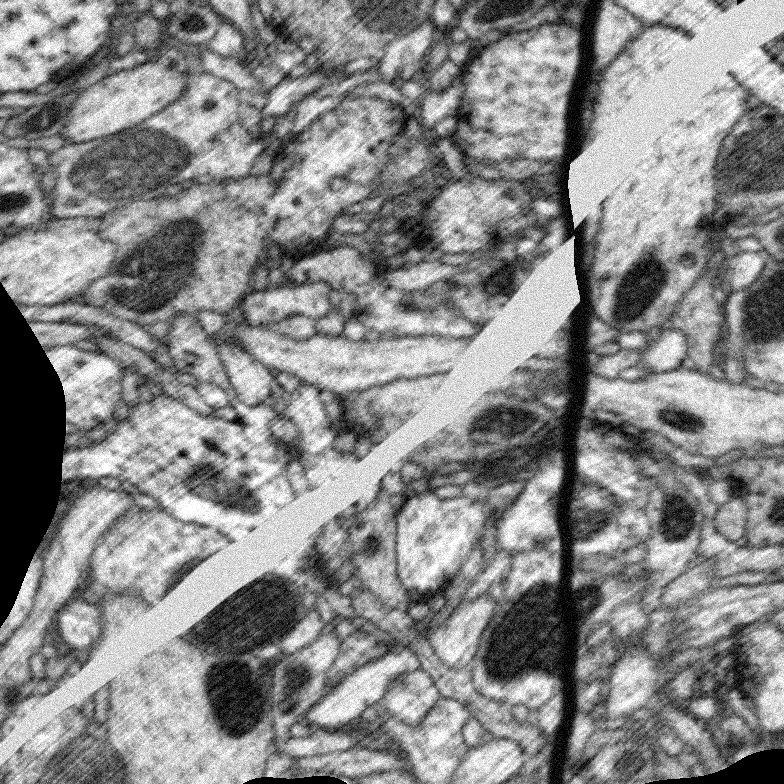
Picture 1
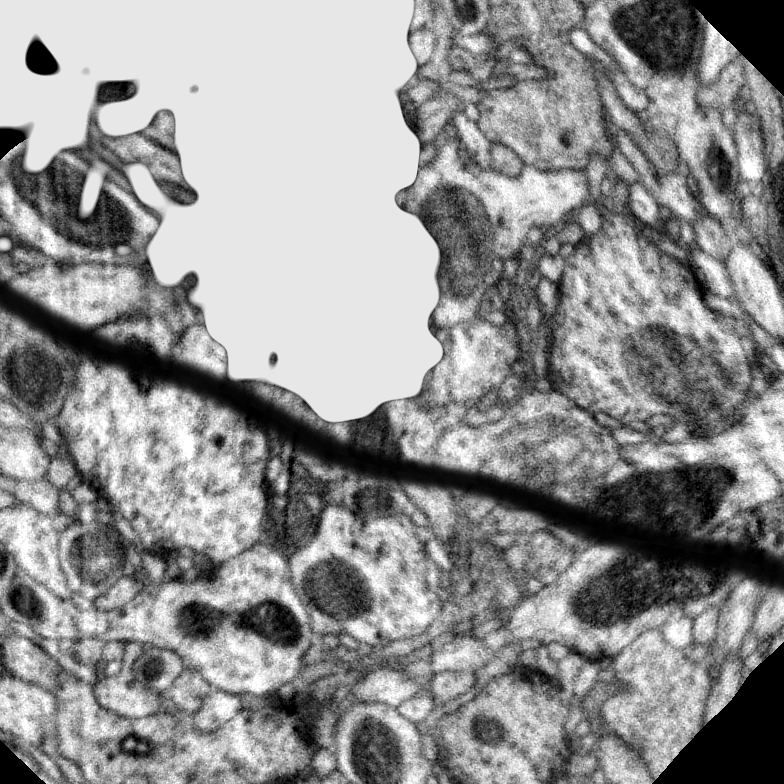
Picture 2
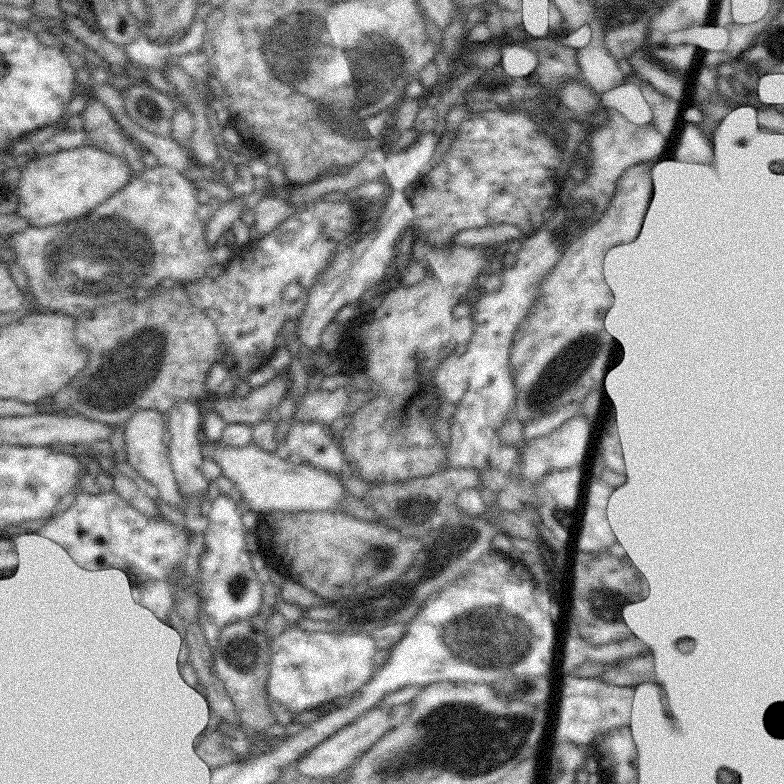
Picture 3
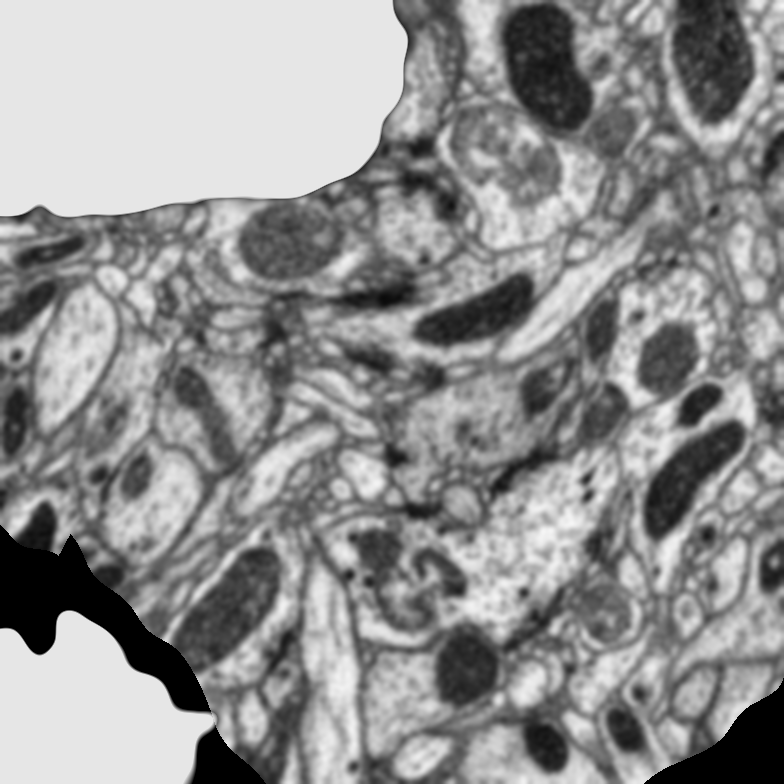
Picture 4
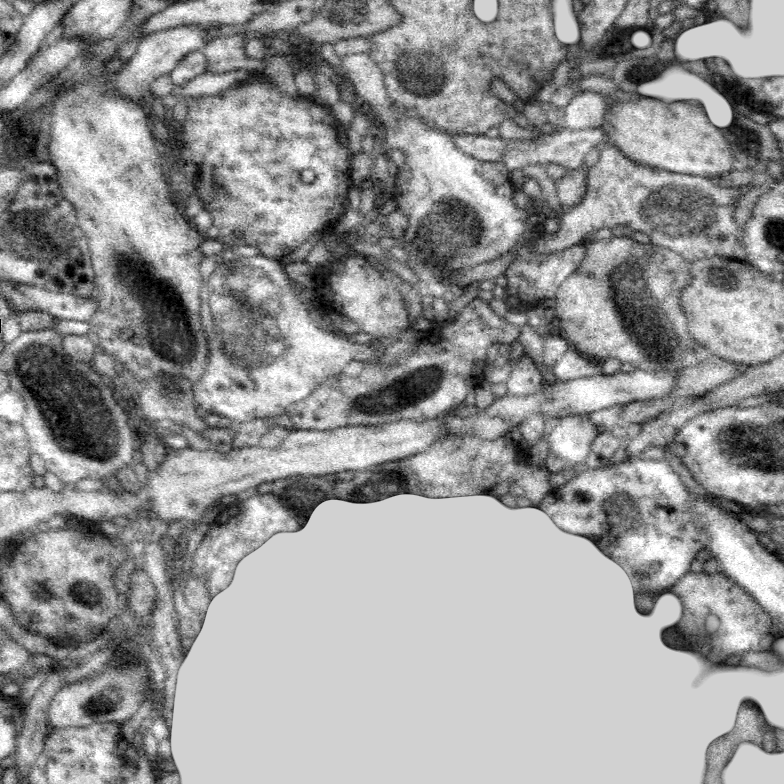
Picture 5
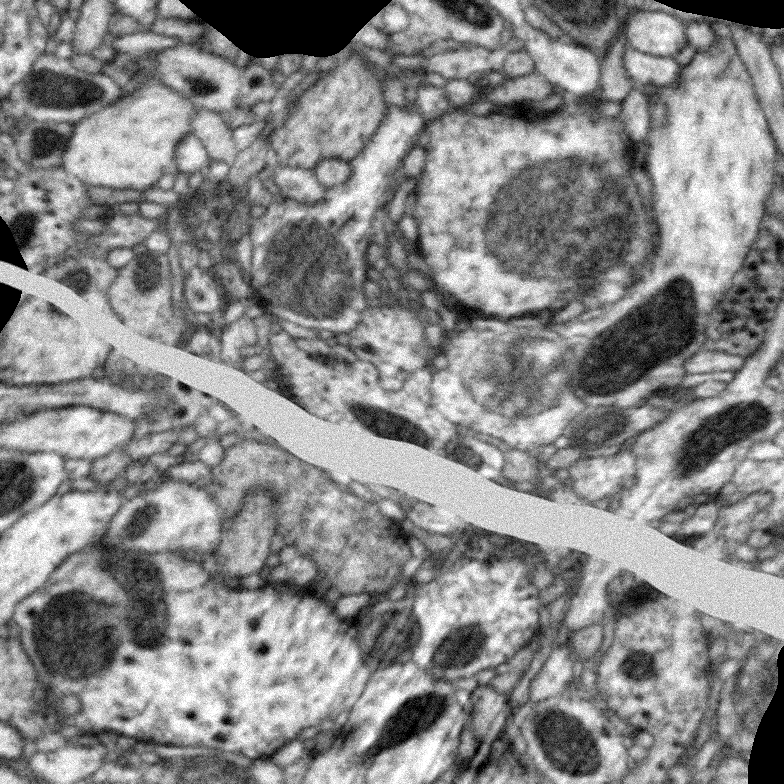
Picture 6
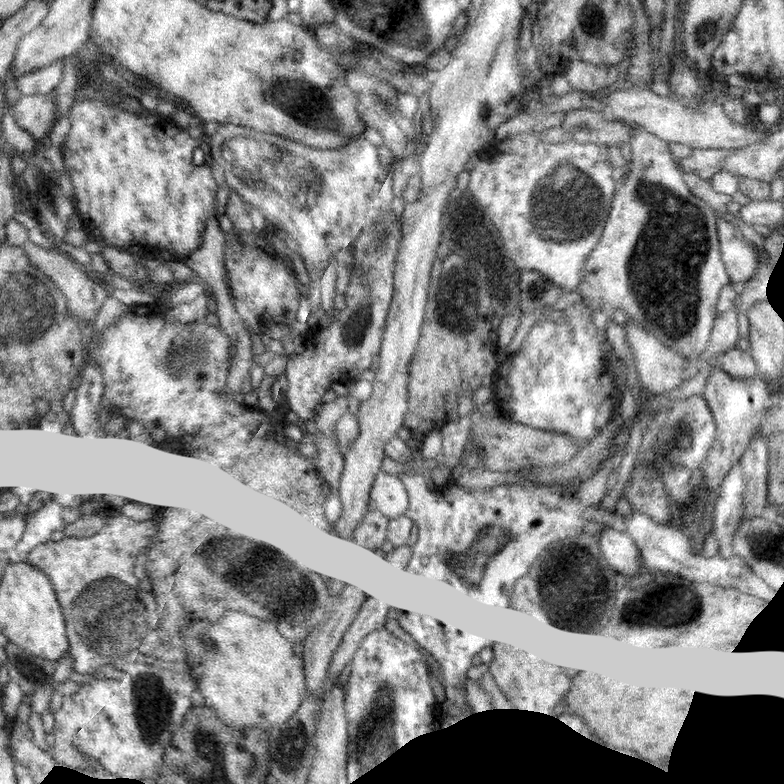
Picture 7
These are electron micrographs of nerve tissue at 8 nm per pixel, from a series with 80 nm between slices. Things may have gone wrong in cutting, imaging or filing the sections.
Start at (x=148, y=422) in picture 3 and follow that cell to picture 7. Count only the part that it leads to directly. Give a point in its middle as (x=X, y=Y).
(x=372, y=534)

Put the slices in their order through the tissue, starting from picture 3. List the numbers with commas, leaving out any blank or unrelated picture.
3, 1, 7, 5, 4, 2, 6

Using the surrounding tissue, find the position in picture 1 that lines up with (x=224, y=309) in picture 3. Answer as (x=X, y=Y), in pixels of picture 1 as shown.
(x=266, y=202)

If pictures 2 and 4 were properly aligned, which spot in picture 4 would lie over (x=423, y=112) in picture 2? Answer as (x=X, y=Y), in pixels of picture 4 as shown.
(x=168, y=285)

